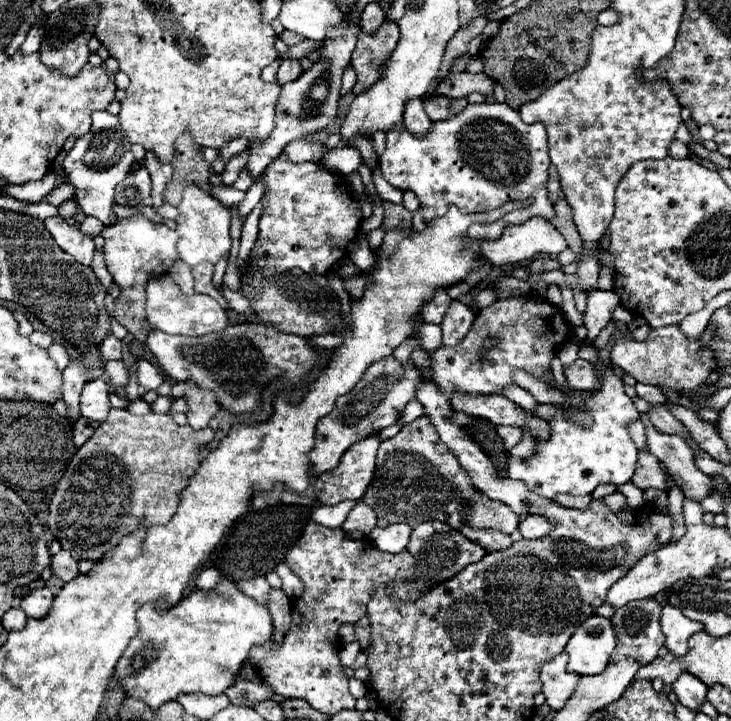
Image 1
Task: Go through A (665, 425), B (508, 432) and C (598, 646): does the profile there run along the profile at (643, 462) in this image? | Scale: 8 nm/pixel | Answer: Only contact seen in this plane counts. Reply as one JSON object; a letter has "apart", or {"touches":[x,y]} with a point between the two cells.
{"A":"apart","B":"apart","C":"apart"}

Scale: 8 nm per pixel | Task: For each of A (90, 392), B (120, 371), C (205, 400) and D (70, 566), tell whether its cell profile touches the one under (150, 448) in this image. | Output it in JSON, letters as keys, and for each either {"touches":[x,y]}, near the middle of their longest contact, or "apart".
{"A":{"touches":[106,416]},"B":"apart","C":{"touches":[195,429]},"D":{"touches":[70,554]}}

